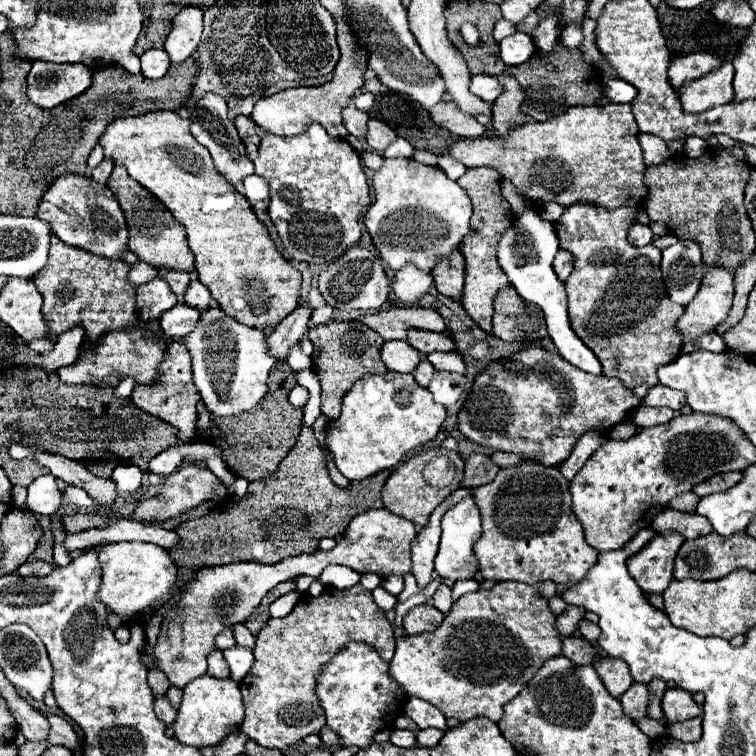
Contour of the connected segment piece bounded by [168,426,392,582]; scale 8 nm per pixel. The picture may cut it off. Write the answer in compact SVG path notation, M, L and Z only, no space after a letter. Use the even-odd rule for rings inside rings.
M304 426L298 436L298 442L288 452L288 456L282 460L282 464L278 466L278 470L272 478L250 482L246 496L242 496L242 498L228 496L220 504L216 504L206 516L184 520L176 528L176 534L180 536L180 544L176 544L176 548L170 548L168 554L172 554L172 560L178 568L180 578L184 578L184 582L186 582L202 566L230 564L230 562L242 562L242 560L254 560L260 564L276 564L290 556L298 556L304 552L316 552L318 542L322 538L326 538L326 536L336 538L336 536L344 534L354 516L358 516L370 508L384 506L380 492L390 474L392 474L392 469L386 469L384 472L378 472L376 476L370 476L368 480L350 482L348 488L336 486L328 476L326 458L322 454L320 442L314 436L314 430Z

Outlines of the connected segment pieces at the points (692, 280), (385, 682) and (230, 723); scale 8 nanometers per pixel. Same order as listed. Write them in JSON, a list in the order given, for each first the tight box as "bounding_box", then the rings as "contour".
[{"bounding_box":[662,240,702,306],"contour":[[[692,240],[662,250],[662,278],[672,302],[688,306],[696,296],[702,282],[702,256],[700,246]]]},{"bounding_box":[316,642,406,748],"contour":[[[352,642],[344,646],[322,670],[316,694],[326,712],[328,726],[340,736],[342,746],[366,748],[374,734],[394,726],[400,710],[406,704],[406,692],[388,674],[388,662],[382,660],[372,646]]]},{"bounding_box":[174,674,244,748],"contour":[[[208,674],[194,678],[184,688],[184,698],[174,722],[174,736],[188,746],[204,748],[204,746],[216,746],[222,738],[228,734],[234,734],[240,730],[240,724],[244,720],[244,704],[240,696],[240,688],[234,680],[226,678],[212,678]]]}]

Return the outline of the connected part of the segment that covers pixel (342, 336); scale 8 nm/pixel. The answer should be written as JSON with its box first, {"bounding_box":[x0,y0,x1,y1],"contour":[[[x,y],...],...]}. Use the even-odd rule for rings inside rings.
{"bounding_box":[310,322,388,420],"contour":[[[326,322],[318,328],[310,328],[310,340],[314,342],[314,372],[318,374],[322,384],[322,412],[328,416],[328,420],[338,418],[342,398],[356,380],[360,380],[366,372],[388,372],[384,362],[380,360],[380,348],[384,346],[382,336],[362,322]]]}

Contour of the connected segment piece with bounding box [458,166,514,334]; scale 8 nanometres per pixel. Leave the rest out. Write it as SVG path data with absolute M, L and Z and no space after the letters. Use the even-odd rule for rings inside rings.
M482 166L466 170L466 174L458 180L458 184L468 192L474 216L472 216L472 230L462 242L462 254L466 258L466 282L464 282L464 294L462 294L462 306L468 312L468 316L488 334L492 334L492 314L494 314L494 298L496 294L508 286L508 278L504 276L504 270L500 268L496 260L496 244L504 230L512 226L514 214L510 210L510 204L500 194L500 174L494 168Z

